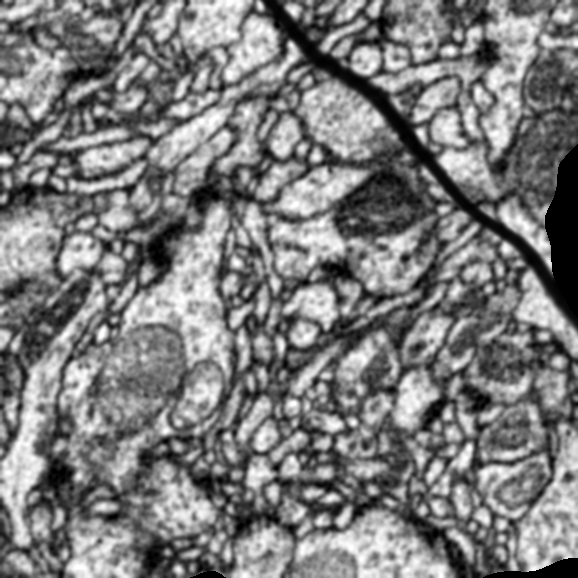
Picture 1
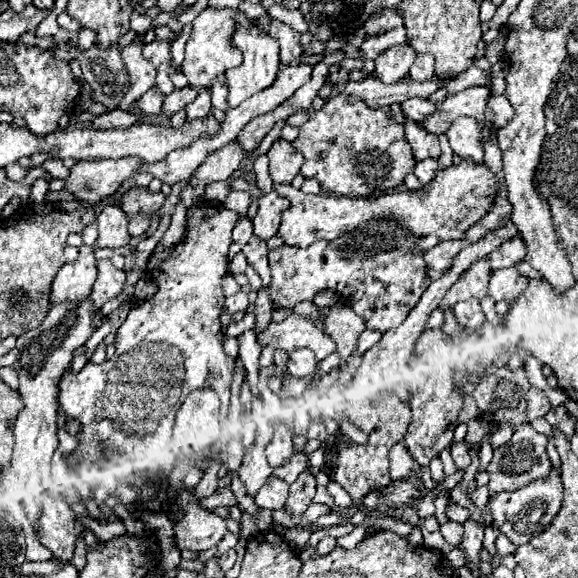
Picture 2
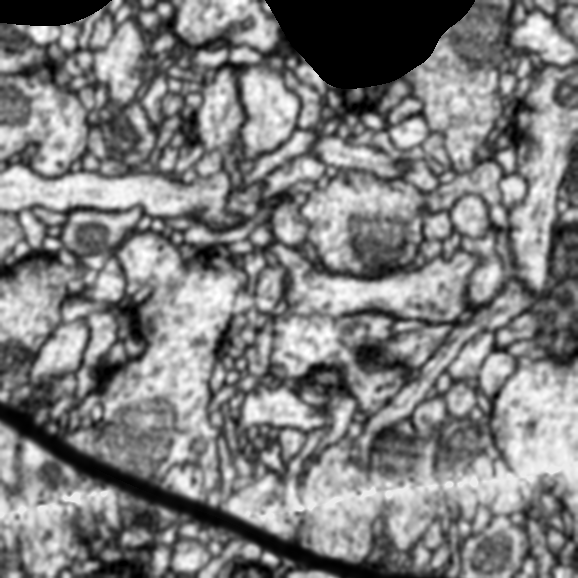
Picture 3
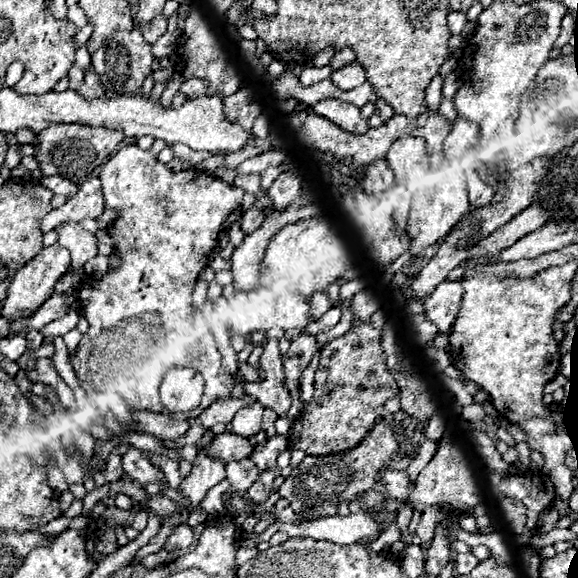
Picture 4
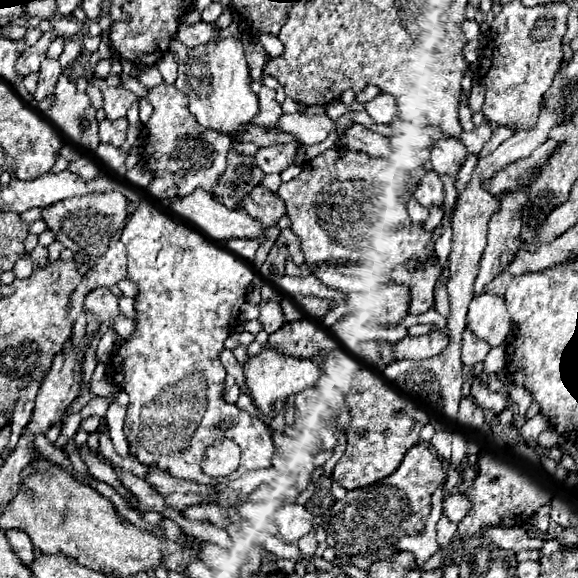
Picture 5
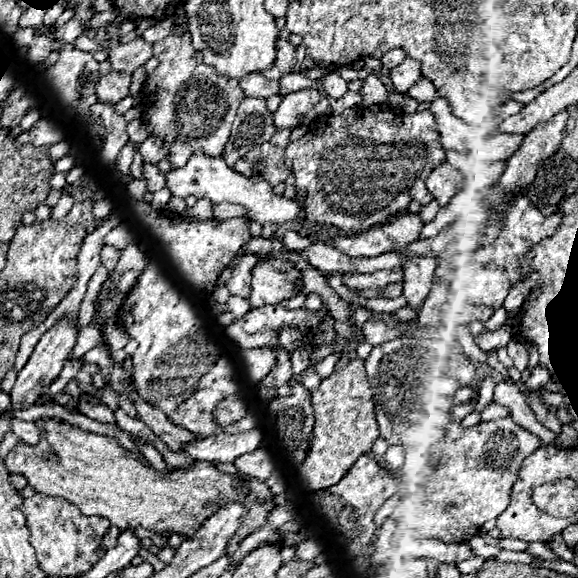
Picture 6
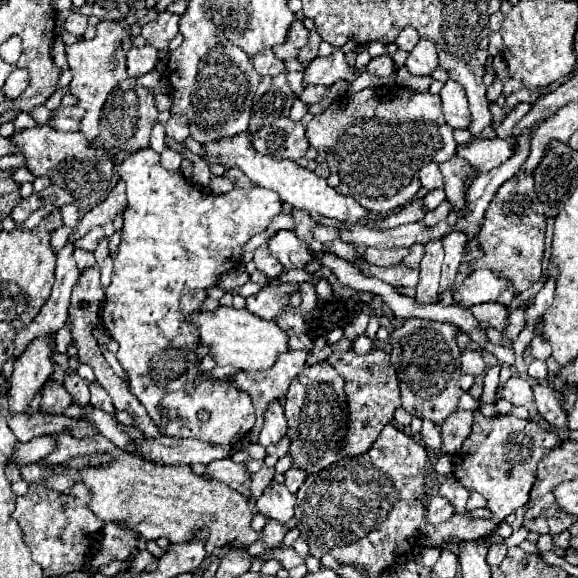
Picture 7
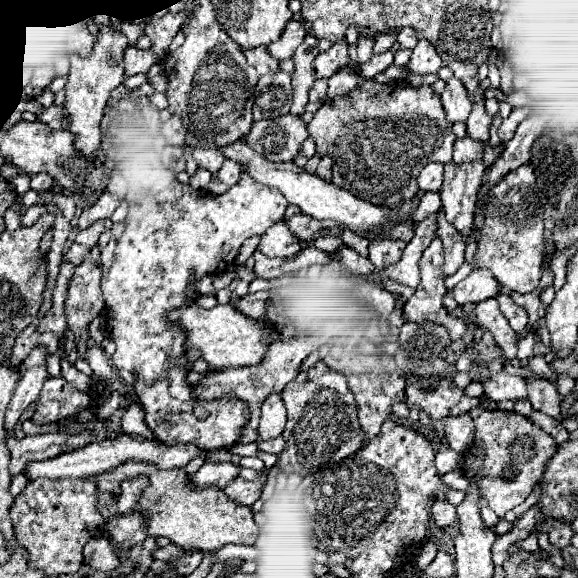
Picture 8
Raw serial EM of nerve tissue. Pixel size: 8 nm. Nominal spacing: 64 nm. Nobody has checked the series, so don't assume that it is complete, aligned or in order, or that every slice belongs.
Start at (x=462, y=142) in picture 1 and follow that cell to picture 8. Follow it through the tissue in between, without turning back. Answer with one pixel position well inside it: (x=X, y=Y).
(x=455, y=101)

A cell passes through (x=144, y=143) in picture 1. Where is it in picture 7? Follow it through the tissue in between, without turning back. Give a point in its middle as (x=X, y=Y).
(x=88, y=172)

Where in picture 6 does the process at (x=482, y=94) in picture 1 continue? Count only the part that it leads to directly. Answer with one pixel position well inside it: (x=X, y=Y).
(x=512, y=107)

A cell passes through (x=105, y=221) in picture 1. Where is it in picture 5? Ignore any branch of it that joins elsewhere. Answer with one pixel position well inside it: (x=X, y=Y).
(x=112, y=268)

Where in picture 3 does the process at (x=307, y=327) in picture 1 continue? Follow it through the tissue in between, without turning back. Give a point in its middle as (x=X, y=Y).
(x=291, y=441)

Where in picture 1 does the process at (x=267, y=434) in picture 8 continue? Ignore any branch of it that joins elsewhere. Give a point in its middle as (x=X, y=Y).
(x=267, y=438)

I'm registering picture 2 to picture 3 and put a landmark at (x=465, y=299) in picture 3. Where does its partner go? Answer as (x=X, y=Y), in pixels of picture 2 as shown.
(x=464, y=219)

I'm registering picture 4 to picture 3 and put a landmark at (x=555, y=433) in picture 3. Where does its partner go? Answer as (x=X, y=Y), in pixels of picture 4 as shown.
(x=517, y=354)

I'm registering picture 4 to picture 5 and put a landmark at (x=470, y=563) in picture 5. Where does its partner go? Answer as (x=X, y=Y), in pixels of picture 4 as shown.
(x=413, y=543)

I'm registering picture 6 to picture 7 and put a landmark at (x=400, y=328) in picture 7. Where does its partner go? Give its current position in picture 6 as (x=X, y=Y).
(x=383, y=348)

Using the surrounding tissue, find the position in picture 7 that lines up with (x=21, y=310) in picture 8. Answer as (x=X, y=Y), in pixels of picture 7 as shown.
(x=21, y=310)

